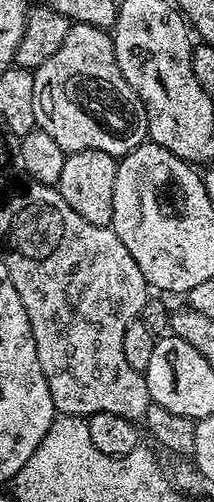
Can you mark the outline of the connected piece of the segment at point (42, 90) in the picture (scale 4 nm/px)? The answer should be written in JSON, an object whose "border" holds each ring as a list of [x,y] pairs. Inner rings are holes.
{"border":[[[71,24],[64,43],[60,43],[60,51],[52,55],[39,69],[33,70],[32,107],[34,123],[43,129],[66,154],[80,151],[104,151],[116,159],[121,159],[140,147],[148,137],[148,119],[144,111],[144,103],[132,91],[128,79],[120,71],[116,63],[113,36],[105,29],[97,29],[91,25]]]}

